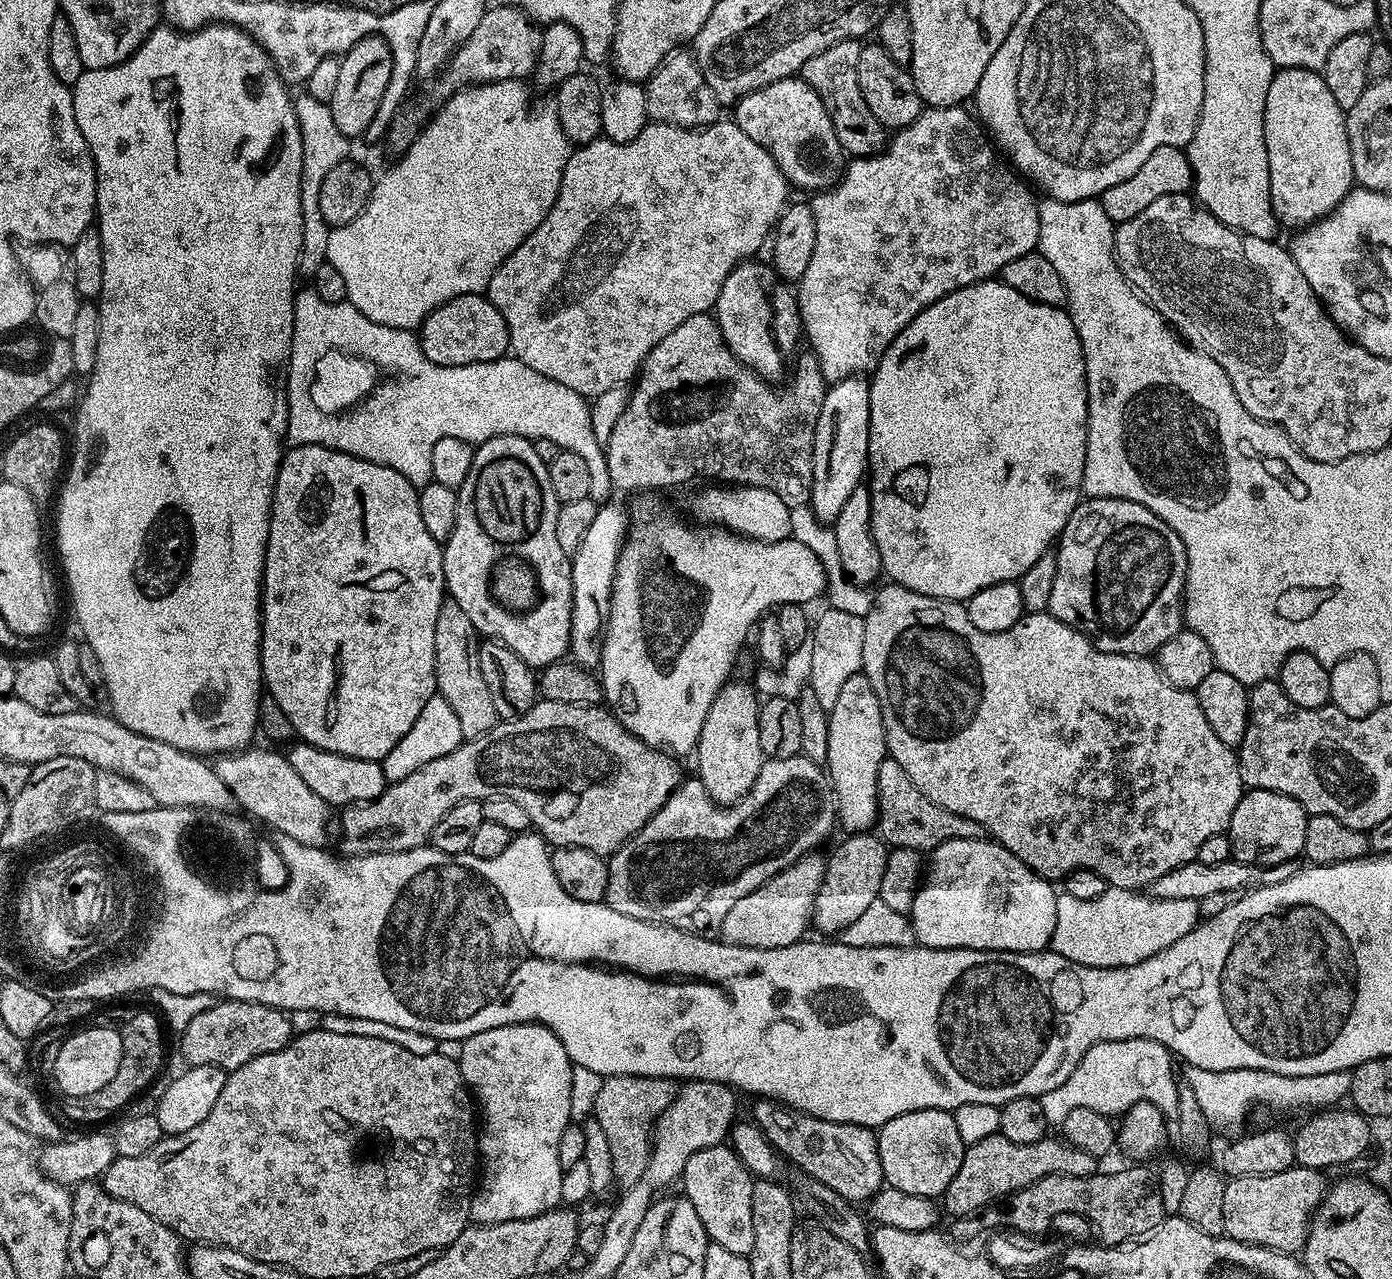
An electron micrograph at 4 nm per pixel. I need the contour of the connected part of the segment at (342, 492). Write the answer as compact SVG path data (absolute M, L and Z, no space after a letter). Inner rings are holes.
M297 444L297 445L295 445L295 446L292 446L292 447L289 447L289 448L288 448L288 449L287 449L287 451L285 451L285 453L284 453L284 455L283 455L283 457L282 457L282 459L281 459L281 461L280 461L280 469L279 469L279 470L278 470L278 478L277 478L277 479L276 479L276 485L275 485L275 486L274 486L274 494L273 494L273 495L272 495L272 517L271 517L271 518L270 518L270 522L269 522L269 523L268 523L268 541L267 541L267 542L266 542L266 554L265 554L265 555L264 555L264 582L263 582L263 585L262 585L262 595L261 595L261 598L260 598L260 674L261 674L261 677L262 677L262 680L263 680L263 683L264 683L264 684L265 684L265 685L266 685L266 692L267 692L267 695L269 695L269 696L272 696L272 697L273 697L273 698L274 698L274 699L276 699L276 701L277 701L277 702L278 702L278 706L282 706L282 710L286 710L286 718L290 718L290 722L291 722L291 723L292 723L292 730L293 730L293 733L295 733L295 735L296 735L296 736L297 736L297 737L299 737L299 739L300 739L300 740L301 740L301 741L303 741L303 743L306 743L306 744L312 744L312 745L314 745L314 747L315 747L315 748L321 748L321 749L322 749L322 750L326 750L326 751L327 751L327 752L333 752L333 753L334 753L334 754L342 754L342 755L343 755L343 756L349 756L349 757L350 757L350 758L362 758L362 759L363 759L363 760L375 760L375 761L377 761L377 762L380 762L380 761L383 761L383 759L384 759L384 756L385 756L385 755L386 755L386 754L390 754L390 750L394 750L394 746L398 746L398 742L402 742L402 734L406 734L406 730L410 730L410 726L414 726L414 722L415 722L415 721L416 721L416 719L417 719L417 718L418 718L418 714L422 714L422 706L426 706L426 702L430 702L430 698L431 698L431 697L432 697L432 696L435 696L435 695L437 695L437 690L436 690L436 659L435 659L435 658L434 658L434 626L438 626L438 610L442 610L442 606L443 606L443 605L444 605L444 601L445 601L445 599L446 599L446 585L445 585L445 582L444 582L444 549L443 549L443 547L442 547L442 544L441 544L441 541L438 541L438 540L435 540L435 539L434 539L434 538L430 538L430 533L429 533L429 532L428 532L428 531L427 531L427 530L426 530L426 525L424 525L424 524L423 524L423 523L422 523L422 513L420 513L420 511L419 511L419 510L418 510L418 498L419 498L419 497L420 497L420 494L419 494L419 491L418 491L418 490L417 490L417 489L416 489L416 487L414 487L414 486L413 486L413 485L412 485L412 484L411 484L411 482L409 482L409 481L408 481L408 480L407 480L407 479L406 479L406 478L402 478L402 474L398 474L398 470L390 470L390 466L378 466L378 462L366 462L366 461L365 461L365 460L363 460L363 459L362 459L362 458L358 458L358 457L357 457L357 456L351 456L351 455L350 455L350 454L346 454L346 453L345 453L345 452L339 452L339 451L338 451L338 450L334 450L334 449L333 449L333 448L327 448L327 447L326 447L326 446L318 446L318 445L317 445L317 444Z

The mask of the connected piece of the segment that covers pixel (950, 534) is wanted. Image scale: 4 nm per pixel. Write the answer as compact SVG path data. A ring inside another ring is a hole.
M993 278L993 279L991 279L991 280L983 280L983 281L982 281L982 282L978 282L978 283L977 283L977 284L971 284L971 285L970 285L970 286L962 286L962 287L961 287L961 288L959 288L959 289L958 289L958 290L954 290L954 291L953 291L953 292L951 292L951 293L950 293L950 294L946 294L946 295L945 295L945 296L943 296L943 297L942 297L942 298L938 298L938 302L934 302L934 303L933 303L933 304L931 304L931 305L930 305L930 307L929 307L929 308L924 308L924 309L923 309L923 310L922 310L922 311L920 311L920 313L919 313L919 314L918 314L918 315L917 315L917 316L915 316L915 318L914 318L914 319L912 319L912 321L911 321L911 322L909 322L909 323L908 323L908 324L907 324L907 326L905 326L905 327L904 327L904 329L903 329L903 330L901 330L901 332L899 332L899 333L898 333L898 334L897 334L897 336L896 336L896 337L895 337L895 338L894 338L894 342L893 342L893 343L892 343L892 345L891 345L891 346L890 346L890 347L888 347L888 349L887 349L887 350L886 350L886 354L882 354L882 358L881 358L881 359L880 359L880 361L879 361L879 362L878 362L878 366L877 366L877 367L876 367L876 370L875 370L875 372L873 372L873 373L871 373L871 376L870 376L870 386L869 386L869 398L870 398L870 410L869 410L869 446L868 446L868 458L867 458L867 471L866 471L866 472L867 472L867 475L868 475L868 477L867 477L867 480L866 480L866 487L867 487L867 489L868 489L868 493L869 493L869 494L870 494L870 510L871 510L871 511L872 511L872 533L873 533L873 534L874 534L874 542L875 542L875 543L876 543L876 545L877 545L877 546L878 546L878 554L879 554L879 555L880 555L880 557L881 557L881 558L882 558L882 569L883 569L883 571L884 571L884 572L885 572L885 573L886 573L886 576L888 576L888 577L887 577L887 579L888 579L888 580L889 580L889 581L892 581L892 582L895 582L895 583L898 583L898 584L900 584L900 585L901 585L901 586L902 586L902 587L903 587L903 588L909 588L909 589L910 589L910 590L914 590L914 591L915 591L915 592L917 592L917 593L918 593L918 594L926 594L926 595L927 595L927 596L933 596L933 597L934 597L934 598L938 598L938 599L939 599L939 600L959 600L959 601L961 601L961 602L967 602L967 600L969 600L969 598L970 598L970 597L971 597L971 596L973 596L973 595L974 595L974 594L978 594L978 590L986 590L986 586L994 586L994 585L995 585L995 584L1001 584L1001 583L1002 583L1002 582L1006 582L1006 581L1007 581L1007 580L1011 580L1011 581L1013 581L1013 582L1016 582L1016 581L1019 581L1019 579L1020 579L1020 576L1021 576L1021 575L1022 575L1022 574L1026 574L1026 570L1030 570L1030 566L1034 566L1034 562L1038 562L1038 558L1042 558L1042 554L1046 554L1046 553L1047 553L1047 552L1049 552L1049 550L1050 550L1050 549L1051 549L1051 548L1052 548L1052 547L1053 547L1053 545L1055 545L1055 544L1056 544L1056 543L1057 543L1057 541L1059 541L1059 539L1060 539L1060 532L1061 532L1061 531L1062 531L1062 530L1063 530L1063 528L1064 528L1064 527L1065 527L1065 526L1066 526L1066 522L1067 522L1067 521L1068 521L1068 519L1069 519L1069 518L1070 518L1070 514L1074 514L1074 510L1075 510L1075 509L1076 509L1076 508L1077 508L1077 506L1078 506L1078 505L1080 505L1080 502L1081 502L1081 499L1082 499L1082 489L1083 489L1083 487L1084 487L1084 467L1085 467L1085 466L1086 466L1086 442L1087 442L1087 441L1088 441L1088 383L1087 383L1087 382L1086 382L1086 366L1085 366L1085 365L1084 365L1084 351L1083 351L1083 350L1082 350L1082 342L1081 342L1081 341L1080 341L1080 339L1079 339L1079 338L1078 338L1078 330L1077 330L1077 329L1076 329L1076 327L1075 327L1075 326L1074 326L1074 322L1073 322L1073 321L1072 321L1072 317L1071 317L1071 316L1069 316L1069 315L1068 315L1068 313L1067 313L1067 311L1065 311L1065 309L1064 309L1064 308L1055 308L1055 307L1054 307L1054 306L1046 306L1046 305L1045 305L1045 304L1043 304L1043 303L1042 303L1042 302L1034 302L1034 301L1033 301L1033 300L1031 300L1031 299L1030 299L1030 298L1026 298L1026 294L1018 294L1018 290L1014 290L1014 289L1012 289L1012 287L1011 287L1011 286L1006 286L1006 285L1005 285L1005 284L1004 284L1004 281L1003 281L1003 280L1001 280L1001 279L999 279L999 278Z

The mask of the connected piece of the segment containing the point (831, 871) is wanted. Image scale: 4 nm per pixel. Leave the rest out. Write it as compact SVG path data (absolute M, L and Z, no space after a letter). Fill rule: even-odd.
M871 831L853 832L843 838L845 840L832 853L827 853L824 881L812 911L811 927L825 932L820 934L828 938L844 932L846 926L850 926L873 902L880 899L882 873L886 870L886 858L890 851L889 845Z

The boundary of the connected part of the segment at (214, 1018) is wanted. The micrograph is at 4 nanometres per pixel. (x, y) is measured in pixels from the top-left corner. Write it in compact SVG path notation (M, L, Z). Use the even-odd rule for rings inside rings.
M221 999L213 1002L202 1014L190 1021L190 1026L179 1033L180 1052L188 1059L189 1065L218 1066L230 1073L238 1070L238 1066L246 1066L250 1058L258 1058L262 1054L274 1054L282 1050L292 1041L294 1029L289 1013L259 1004L253 1000Z

